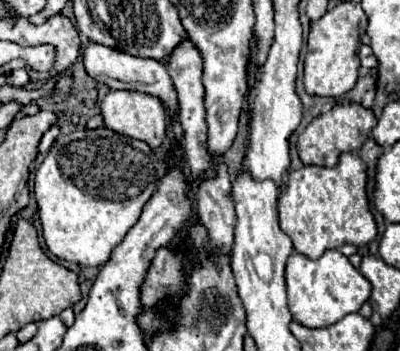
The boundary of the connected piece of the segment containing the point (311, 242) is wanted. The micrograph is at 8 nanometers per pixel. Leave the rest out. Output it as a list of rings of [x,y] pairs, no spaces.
[[[341,153],[335,167],[305,165],[289,171],[287,185],[279,193],[279,223],[291,237],[297,253],[319,259],[327,249],[339,245],[367,245],[377,237],[377,225],[367,205],[365,163],[355,153]]]

